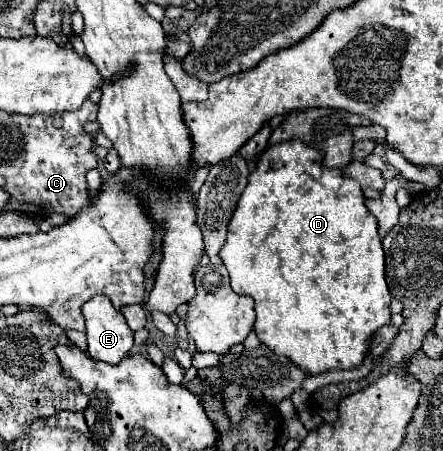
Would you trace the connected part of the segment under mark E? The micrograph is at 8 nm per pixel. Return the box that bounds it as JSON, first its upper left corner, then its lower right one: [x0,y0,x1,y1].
[82,296,134,364]

